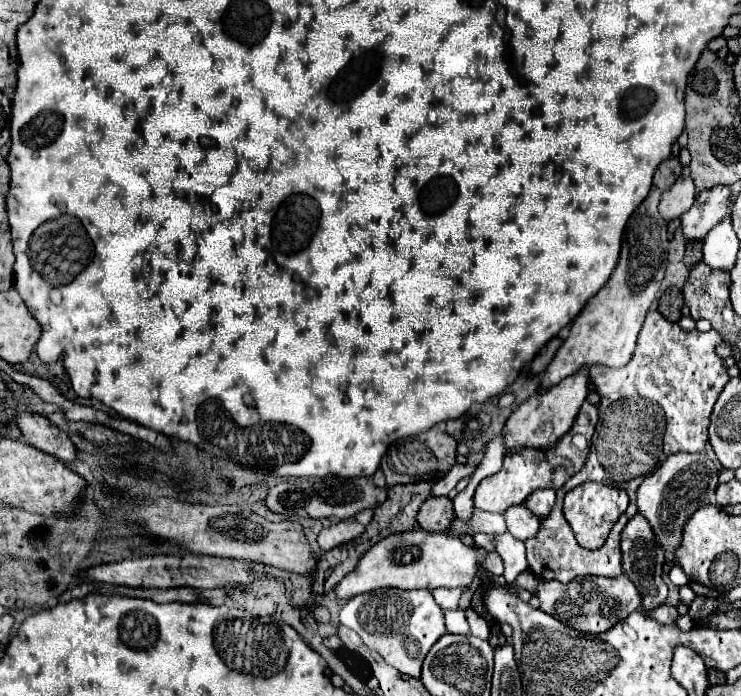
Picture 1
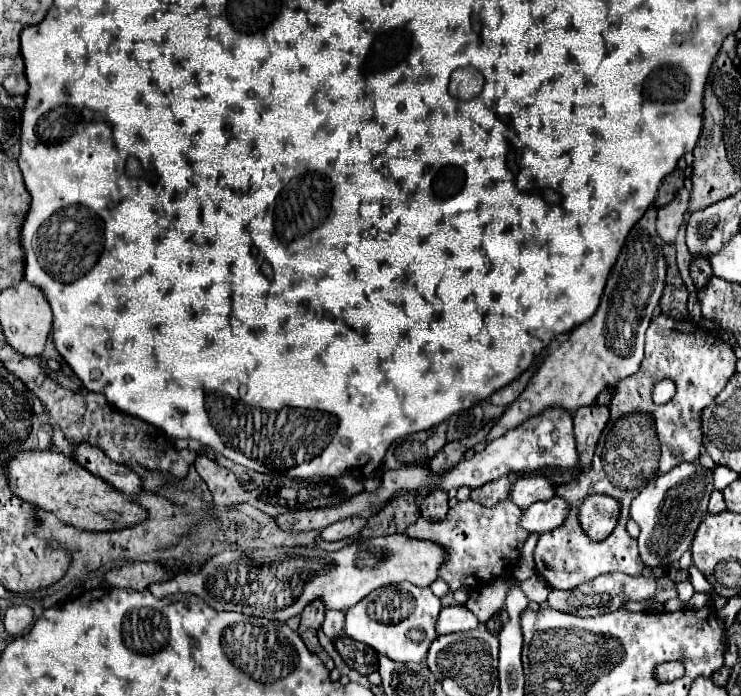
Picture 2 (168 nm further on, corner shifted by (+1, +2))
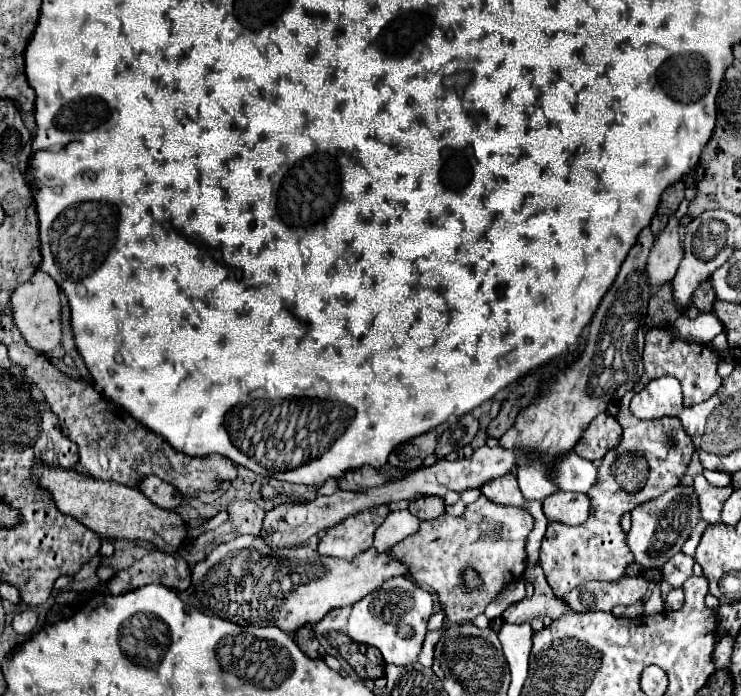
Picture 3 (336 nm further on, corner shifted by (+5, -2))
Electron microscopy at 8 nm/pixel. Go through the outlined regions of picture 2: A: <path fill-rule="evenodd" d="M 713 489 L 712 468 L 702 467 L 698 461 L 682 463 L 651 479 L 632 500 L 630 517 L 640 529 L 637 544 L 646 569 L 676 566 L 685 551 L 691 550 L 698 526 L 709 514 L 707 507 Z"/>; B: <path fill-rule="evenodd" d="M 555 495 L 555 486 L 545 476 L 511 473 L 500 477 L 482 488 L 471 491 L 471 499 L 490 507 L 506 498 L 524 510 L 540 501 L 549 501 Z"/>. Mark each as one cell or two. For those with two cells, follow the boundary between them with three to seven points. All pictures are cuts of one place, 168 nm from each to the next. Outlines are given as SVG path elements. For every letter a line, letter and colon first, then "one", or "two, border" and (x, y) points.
A: one
B: two, border (526, 475), (520, 476), (510, 486), (508, 490), (509, 497)

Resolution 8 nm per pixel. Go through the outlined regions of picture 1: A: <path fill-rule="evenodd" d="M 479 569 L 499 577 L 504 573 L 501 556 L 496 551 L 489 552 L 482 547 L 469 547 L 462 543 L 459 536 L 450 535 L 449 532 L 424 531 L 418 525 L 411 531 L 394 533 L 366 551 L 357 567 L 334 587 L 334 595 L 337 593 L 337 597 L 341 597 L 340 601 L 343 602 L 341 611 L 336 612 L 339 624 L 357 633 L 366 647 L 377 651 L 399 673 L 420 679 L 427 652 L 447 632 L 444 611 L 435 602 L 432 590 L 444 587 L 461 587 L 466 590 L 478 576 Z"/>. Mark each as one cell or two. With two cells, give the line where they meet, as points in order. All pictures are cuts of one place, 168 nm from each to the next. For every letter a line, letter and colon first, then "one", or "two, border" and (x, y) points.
A: two, border (431, 590), (426, 588), (401, 589), (385, 587), (360, 592), (342, 601)

